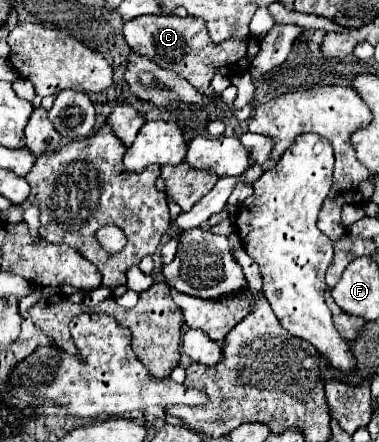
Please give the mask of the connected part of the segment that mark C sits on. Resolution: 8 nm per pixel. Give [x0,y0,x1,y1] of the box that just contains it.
[123,16,257,94]

